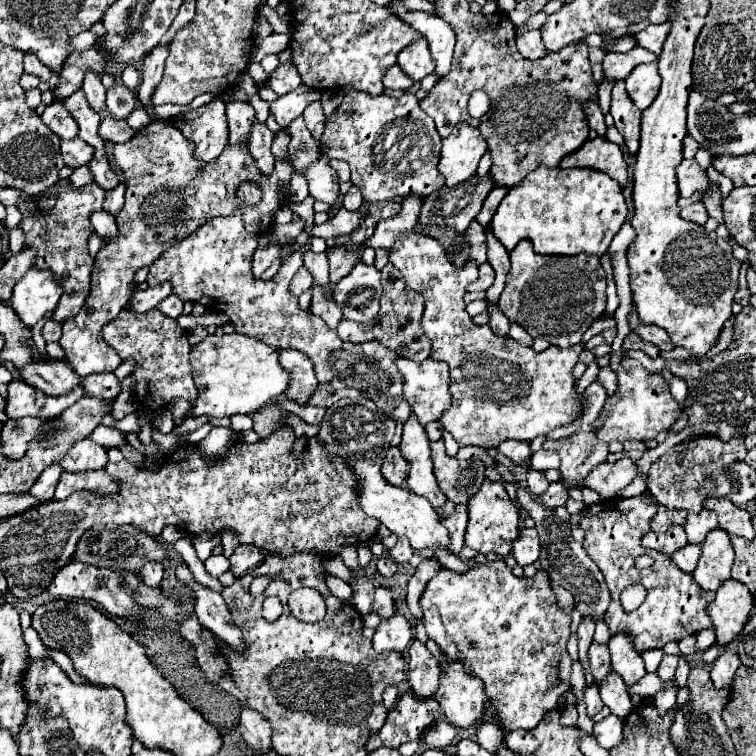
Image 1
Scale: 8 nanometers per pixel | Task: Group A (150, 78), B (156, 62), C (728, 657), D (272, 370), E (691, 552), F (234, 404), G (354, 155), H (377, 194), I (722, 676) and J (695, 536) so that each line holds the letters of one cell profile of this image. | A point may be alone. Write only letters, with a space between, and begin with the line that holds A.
A B
C I
D F
E
G H
J

